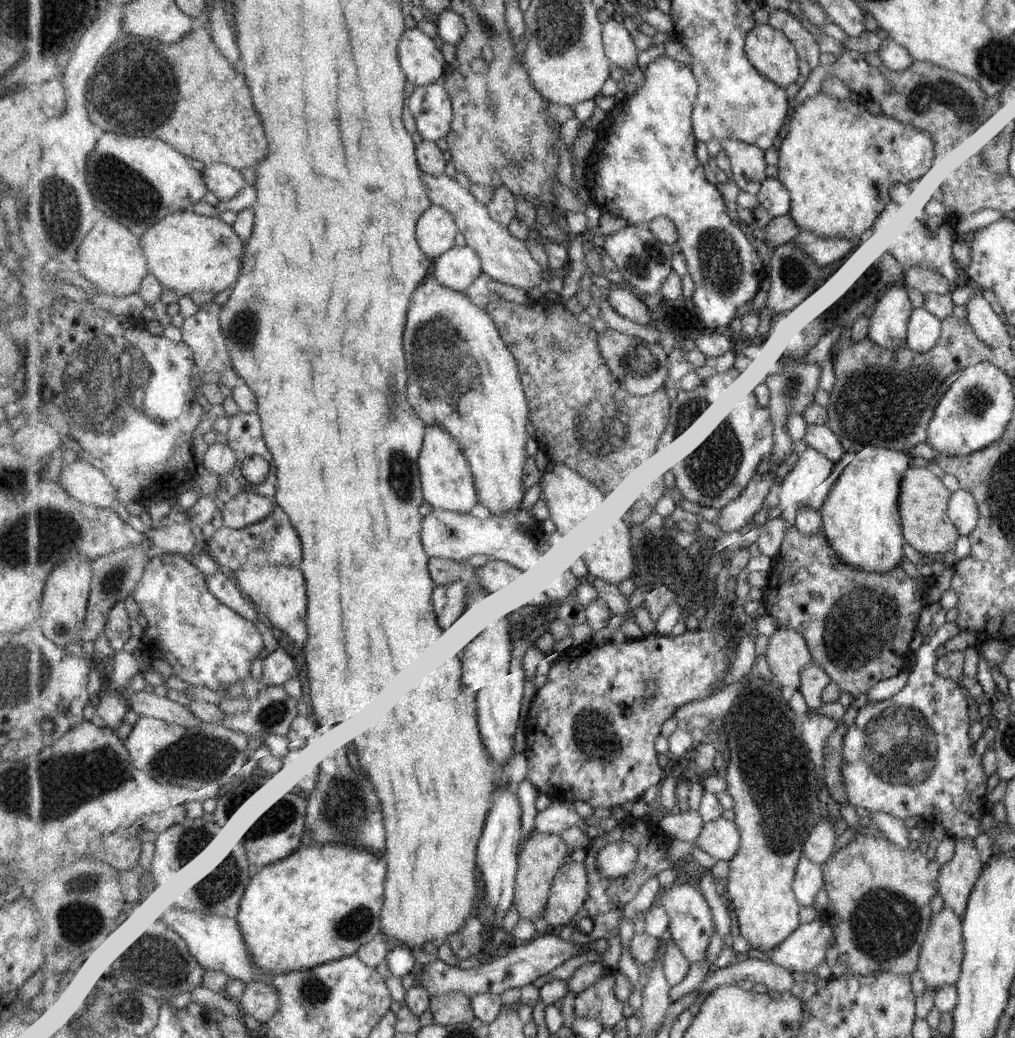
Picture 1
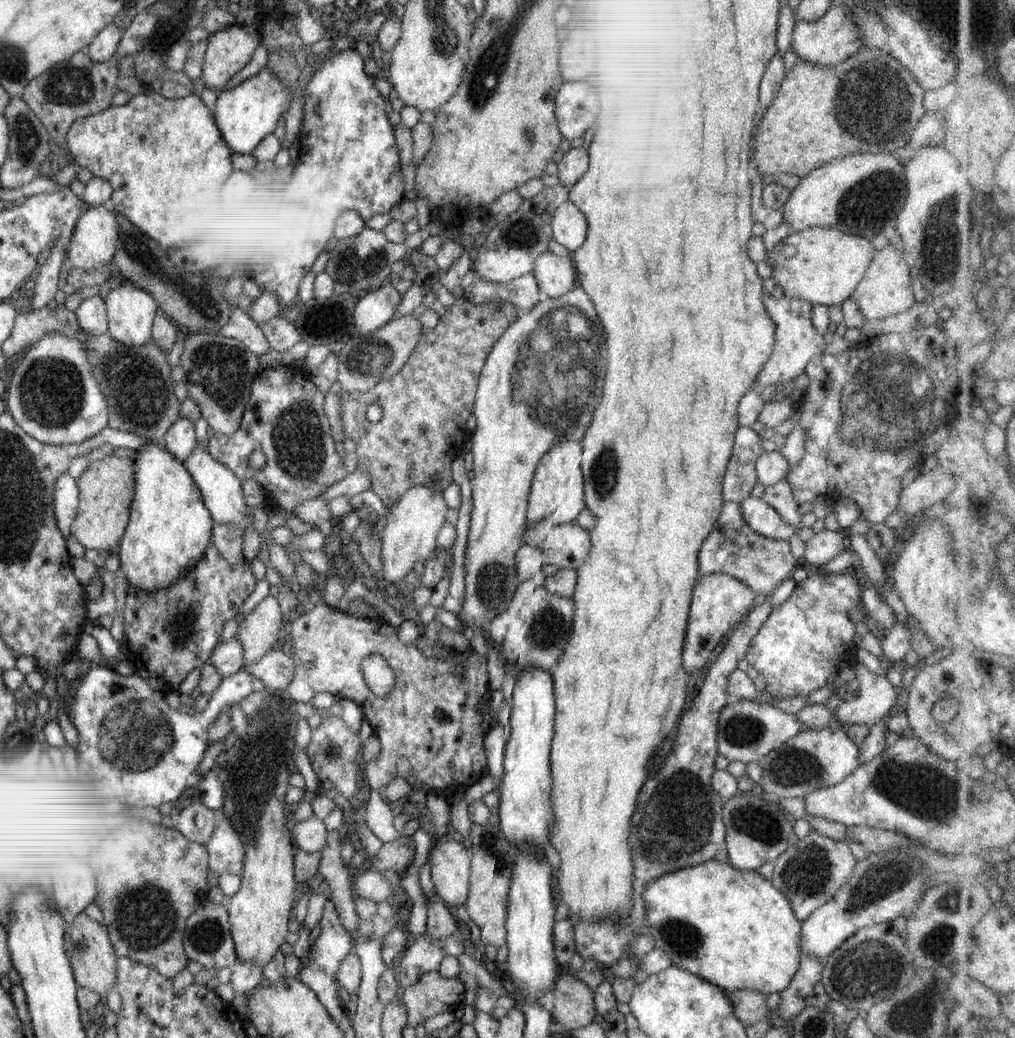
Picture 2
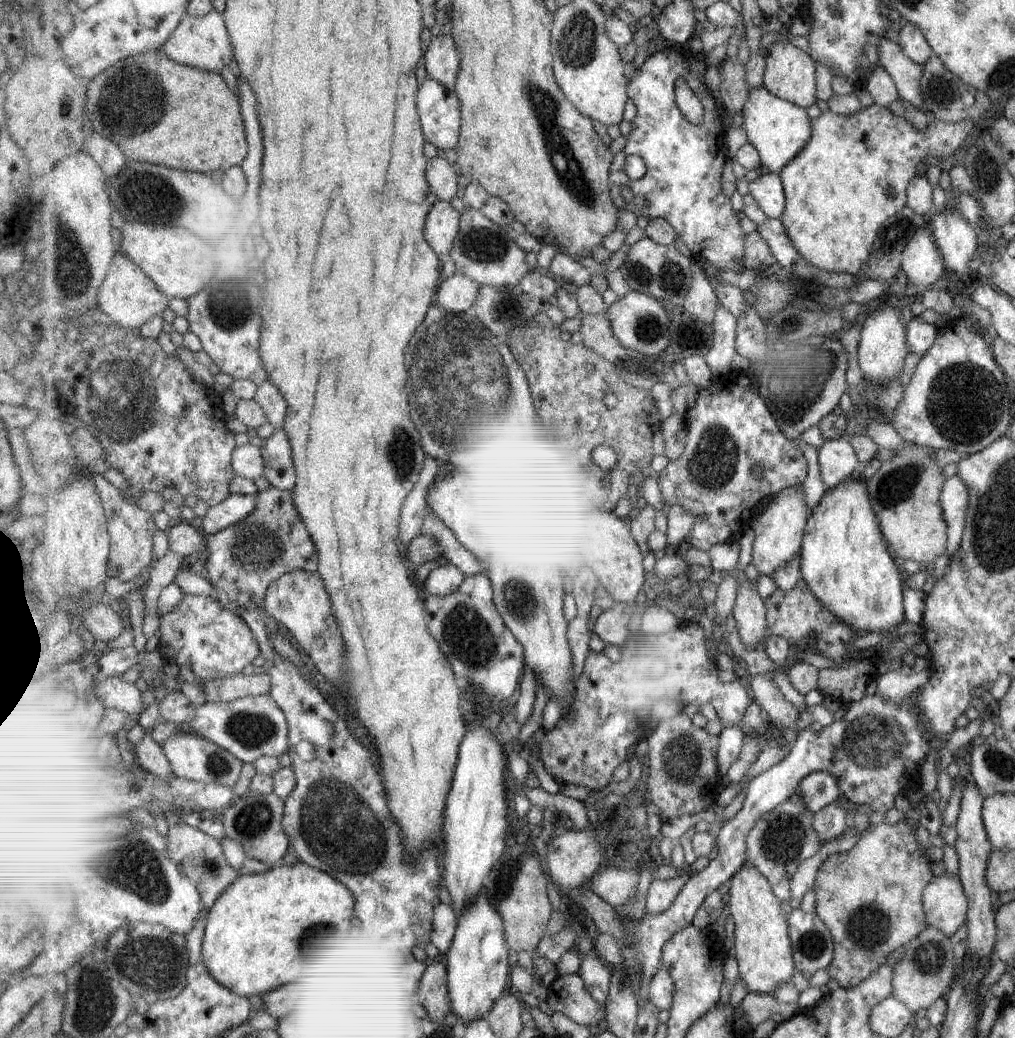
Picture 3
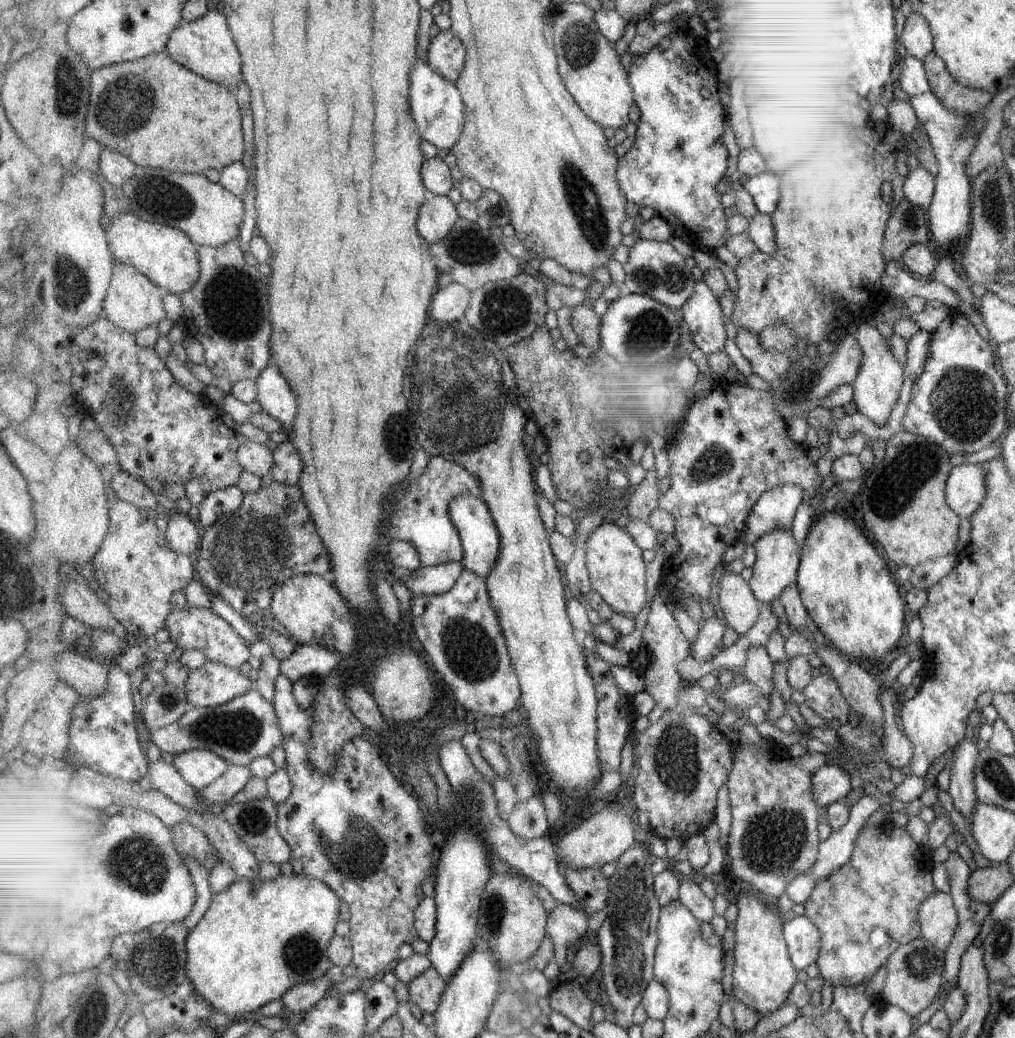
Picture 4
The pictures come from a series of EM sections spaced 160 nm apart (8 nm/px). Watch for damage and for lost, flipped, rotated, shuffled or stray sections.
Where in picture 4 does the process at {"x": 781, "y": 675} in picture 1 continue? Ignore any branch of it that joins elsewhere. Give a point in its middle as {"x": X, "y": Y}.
{"x": 742, "y": 608}

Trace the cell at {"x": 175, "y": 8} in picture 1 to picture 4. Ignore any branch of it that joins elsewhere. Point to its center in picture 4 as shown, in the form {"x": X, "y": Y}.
{"x": 207, "y": 46}

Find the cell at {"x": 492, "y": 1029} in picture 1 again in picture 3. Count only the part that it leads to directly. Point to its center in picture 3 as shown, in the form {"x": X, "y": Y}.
{"x": 506, "y": 1018}

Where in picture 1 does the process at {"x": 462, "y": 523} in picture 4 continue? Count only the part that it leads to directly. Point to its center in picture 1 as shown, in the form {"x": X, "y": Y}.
{"x": 449, "y": 485}

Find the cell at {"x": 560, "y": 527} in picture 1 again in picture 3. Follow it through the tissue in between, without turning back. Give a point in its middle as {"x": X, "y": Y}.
{"x": 608, "y": 547}

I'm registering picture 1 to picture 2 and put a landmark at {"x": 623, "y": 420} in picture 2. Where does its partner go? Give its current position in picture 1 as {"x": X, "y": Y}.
{"x": 378, "y": 413}

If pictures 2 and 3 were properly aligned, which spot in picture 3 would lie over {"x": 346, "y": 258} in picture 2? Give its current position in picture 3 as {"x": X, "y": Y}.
{"x": 670, "y": 265}

